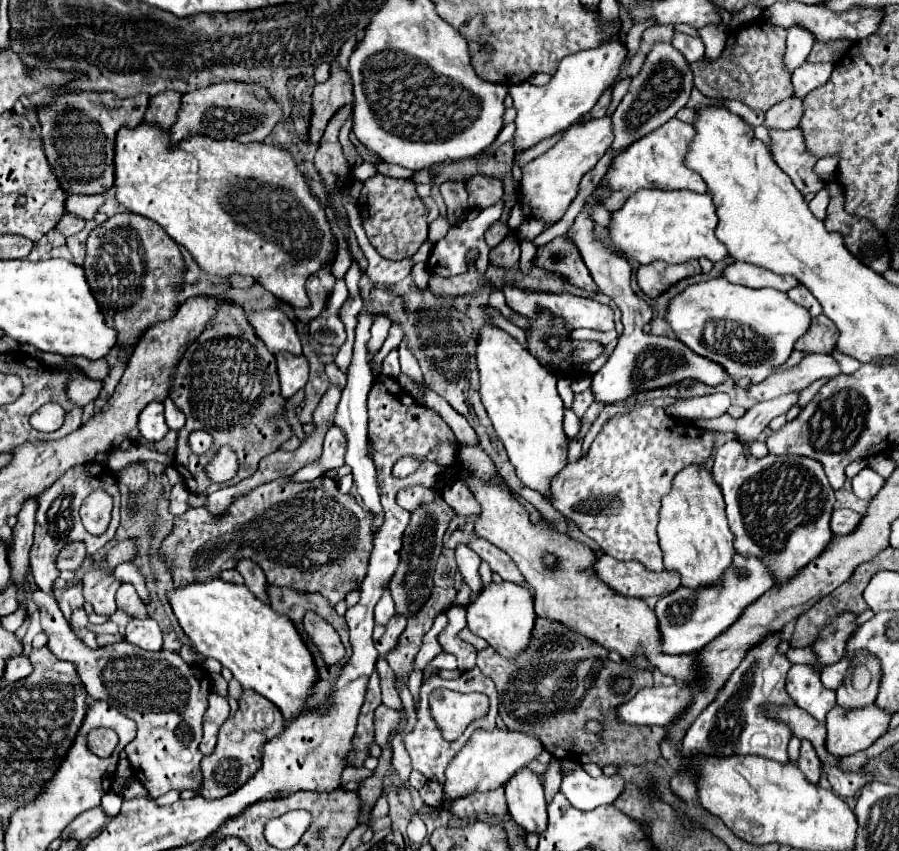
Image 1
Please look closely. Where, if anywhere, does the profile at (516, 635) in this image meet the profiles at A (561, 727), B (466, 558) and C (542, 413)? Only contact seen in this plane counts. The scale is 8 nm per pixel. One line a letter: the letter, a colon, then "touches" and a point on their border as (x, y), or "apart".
A: touches (517, 653)
B: touches (476, 596)
C: apart

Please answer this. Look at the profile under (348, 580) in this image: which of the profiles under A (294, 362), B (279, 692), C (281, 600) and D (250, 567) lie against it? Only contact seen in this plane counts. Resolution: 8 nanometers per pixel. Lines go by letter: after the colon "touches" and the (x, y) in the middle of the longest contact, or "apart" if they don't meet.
A: apart
B: touches (197, 582)
C: touches (303, 591)
D: touches (256, 563)

